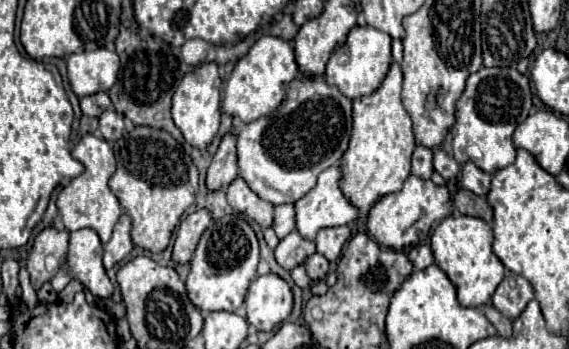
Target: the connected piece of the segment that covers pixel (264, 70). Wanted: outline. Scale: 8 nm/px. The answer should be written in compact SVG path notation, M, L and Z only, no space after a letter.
M262 36L250 48L250 52L236 62L234 72L232 72L230 80L226 82L226 88L222 94L224 96L222 110L232 116L238 116L242 122L252 122L256 118L272 114L280 106L286 86L298 74L300 74L300 70L298 70L296 58L294 58L292 42L278 38L278 36Z

